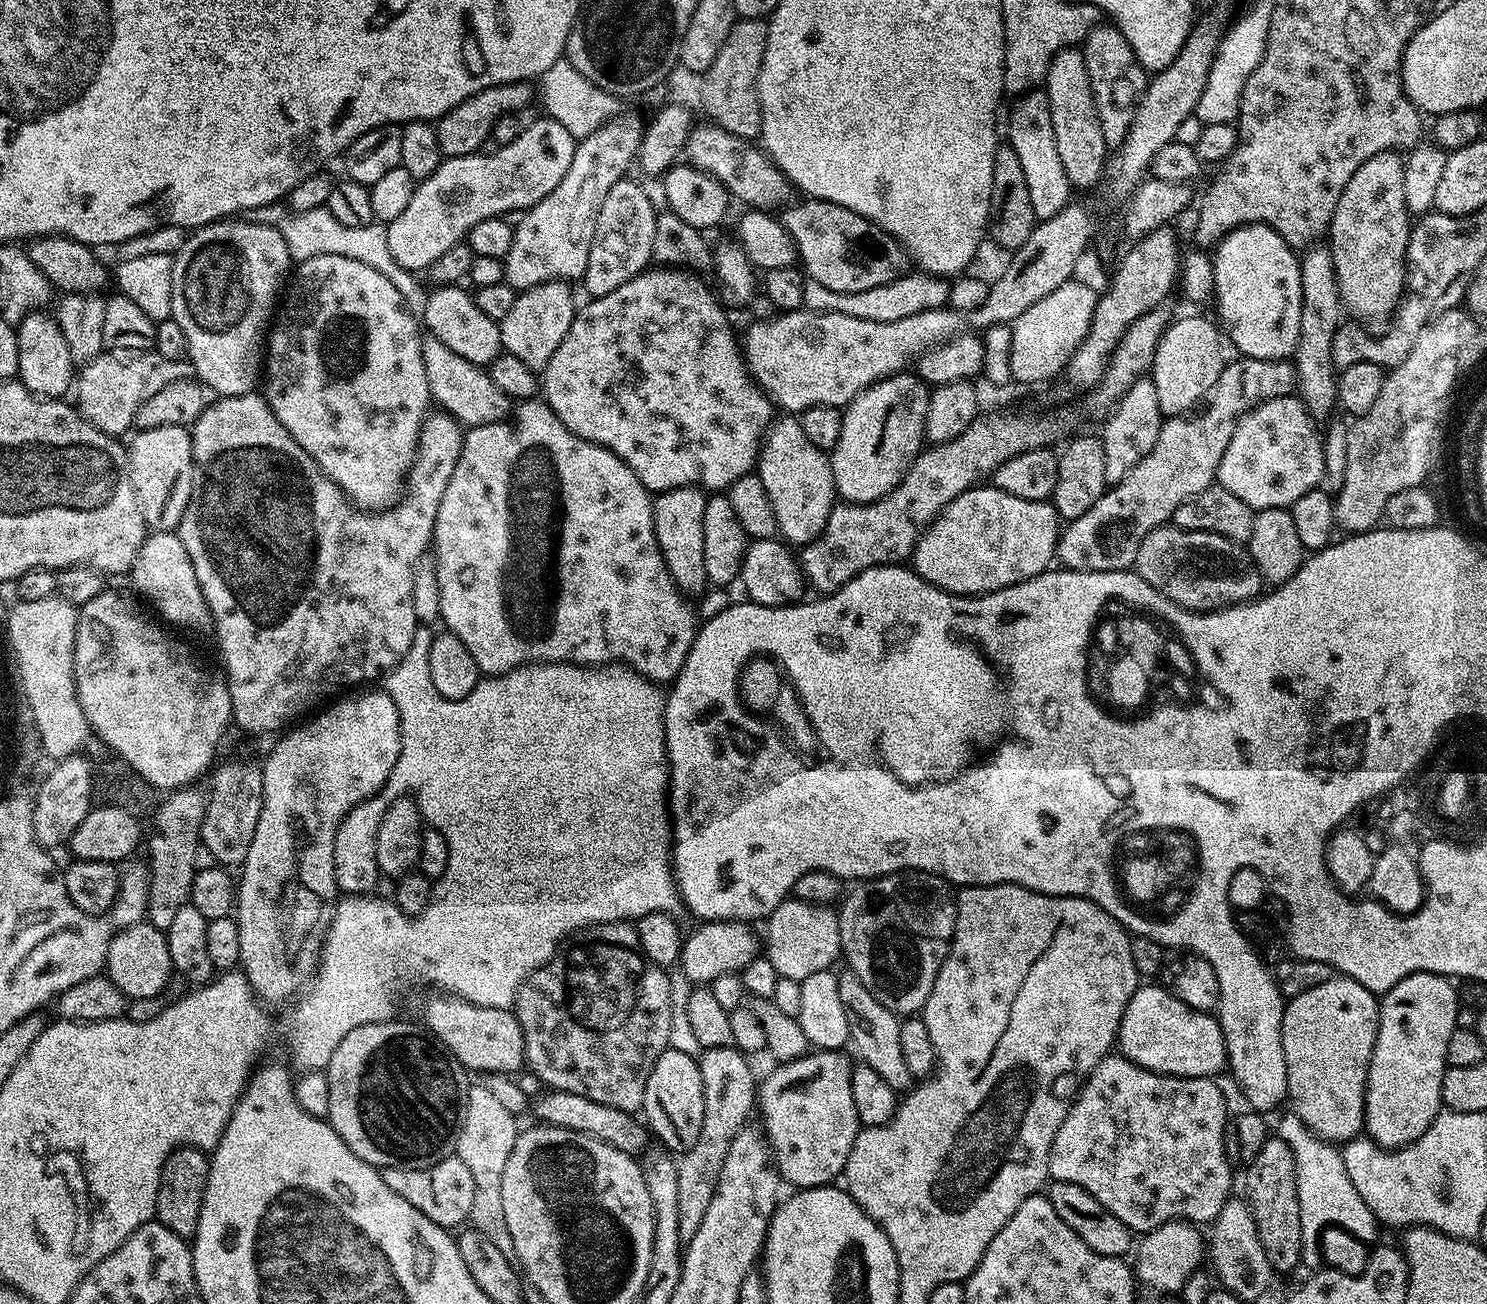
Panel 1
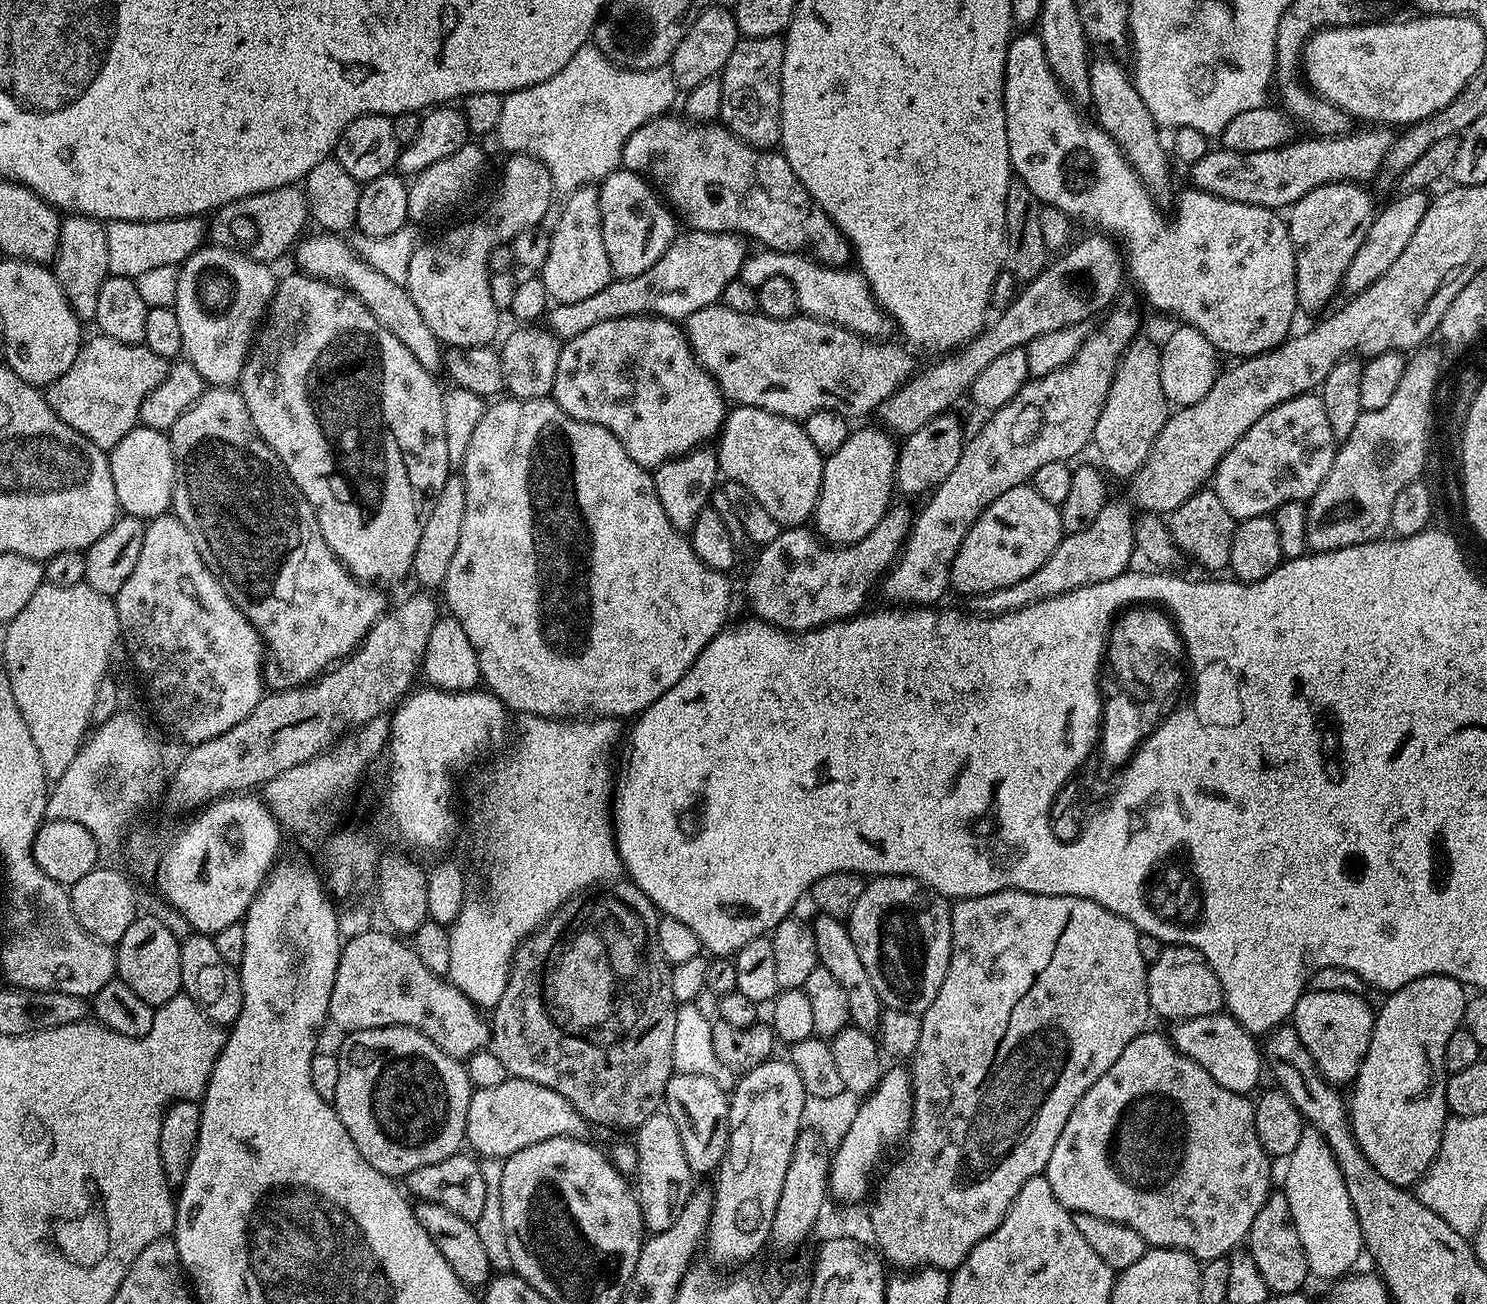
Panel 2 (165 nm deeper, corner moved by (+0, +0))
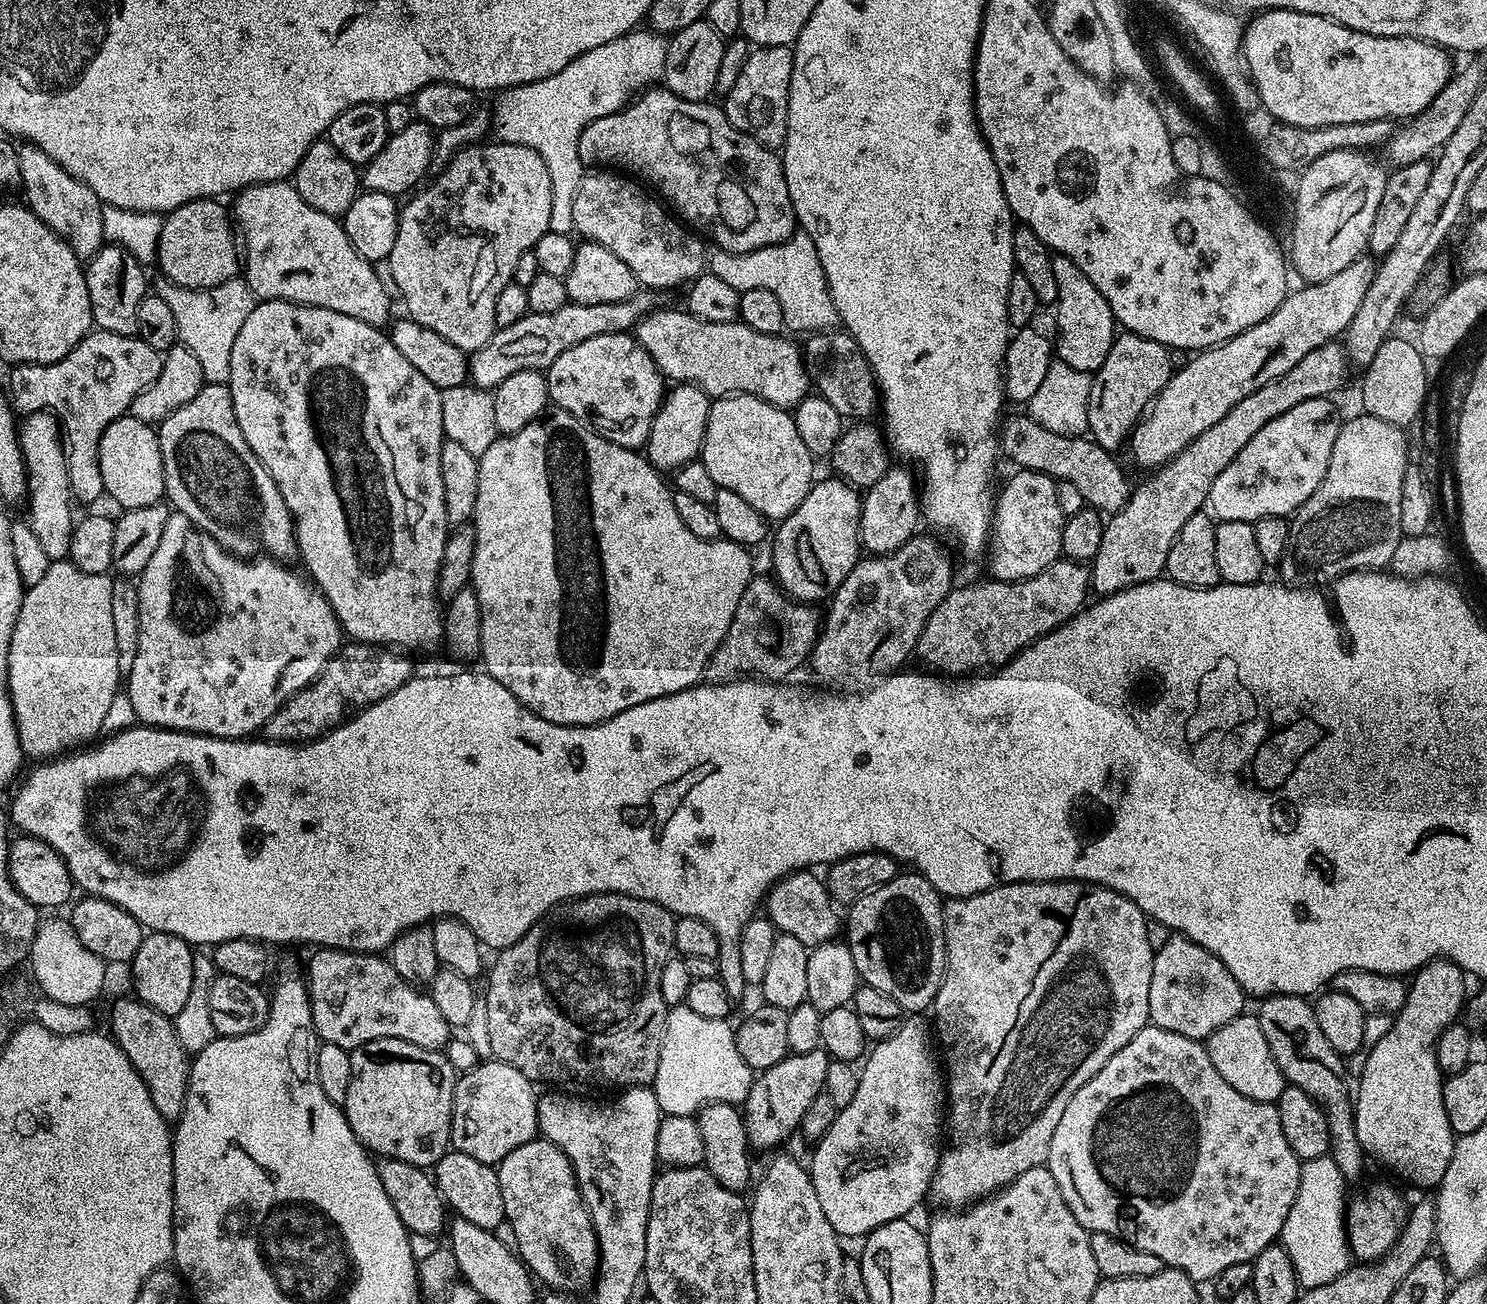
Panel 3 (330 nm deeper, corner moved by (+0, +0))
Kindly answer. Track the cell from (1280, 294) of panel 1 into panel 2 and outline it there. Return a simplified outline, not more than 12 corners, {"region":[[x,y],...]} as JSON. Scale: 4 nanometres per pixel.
{"region":[[1008,41],[1006,142],[1033,201],[1111,236],[1145,302],[1217,353],[1289,339],[1271,208],[1197,188],[1172,220]]}

